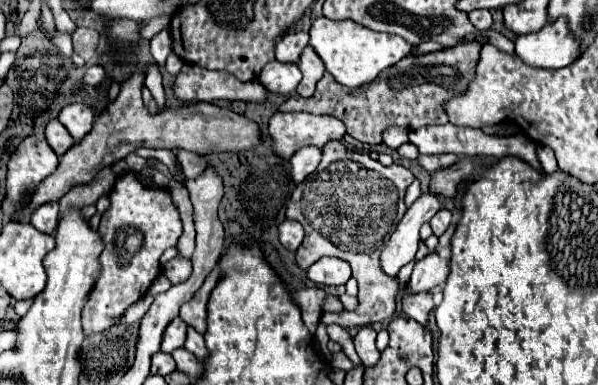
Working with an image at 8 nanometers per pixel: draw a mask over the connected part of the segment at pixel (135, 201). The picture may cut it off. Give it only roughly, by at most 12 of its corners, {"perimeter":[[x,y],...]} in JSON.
{"perimeter":[[117,177],[85,335],[147,293],[183,229],[169,191]]}

